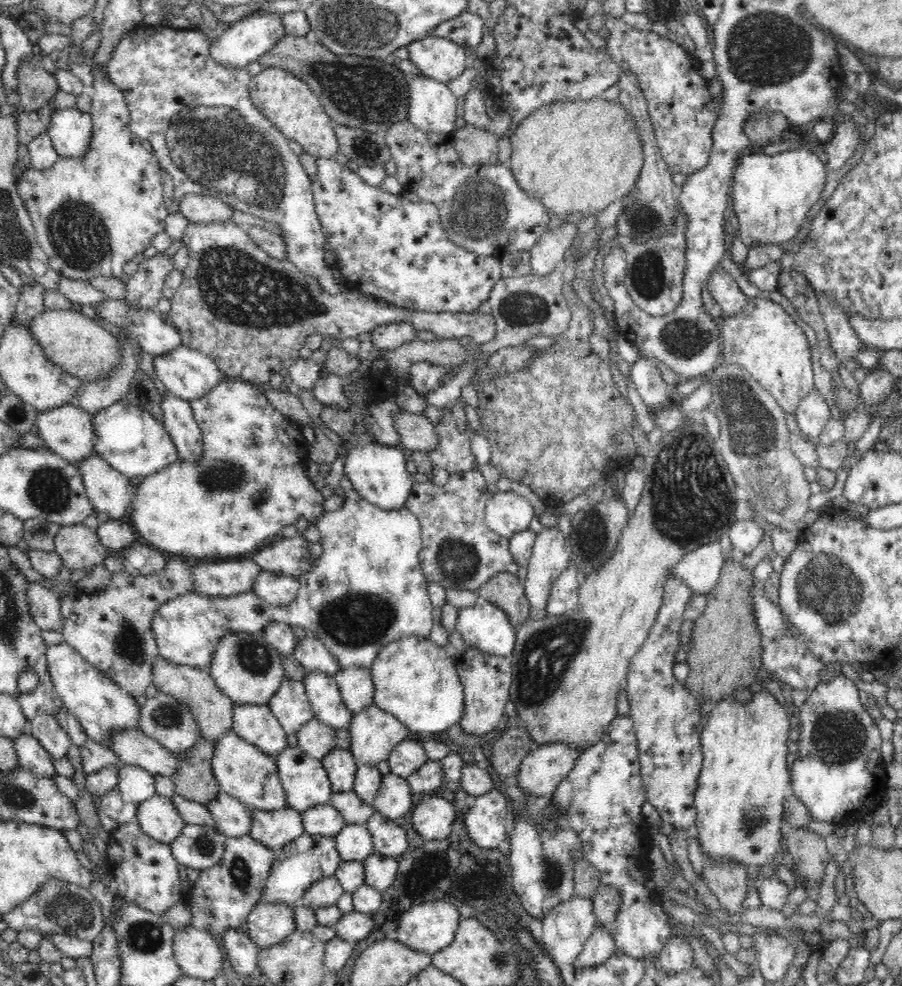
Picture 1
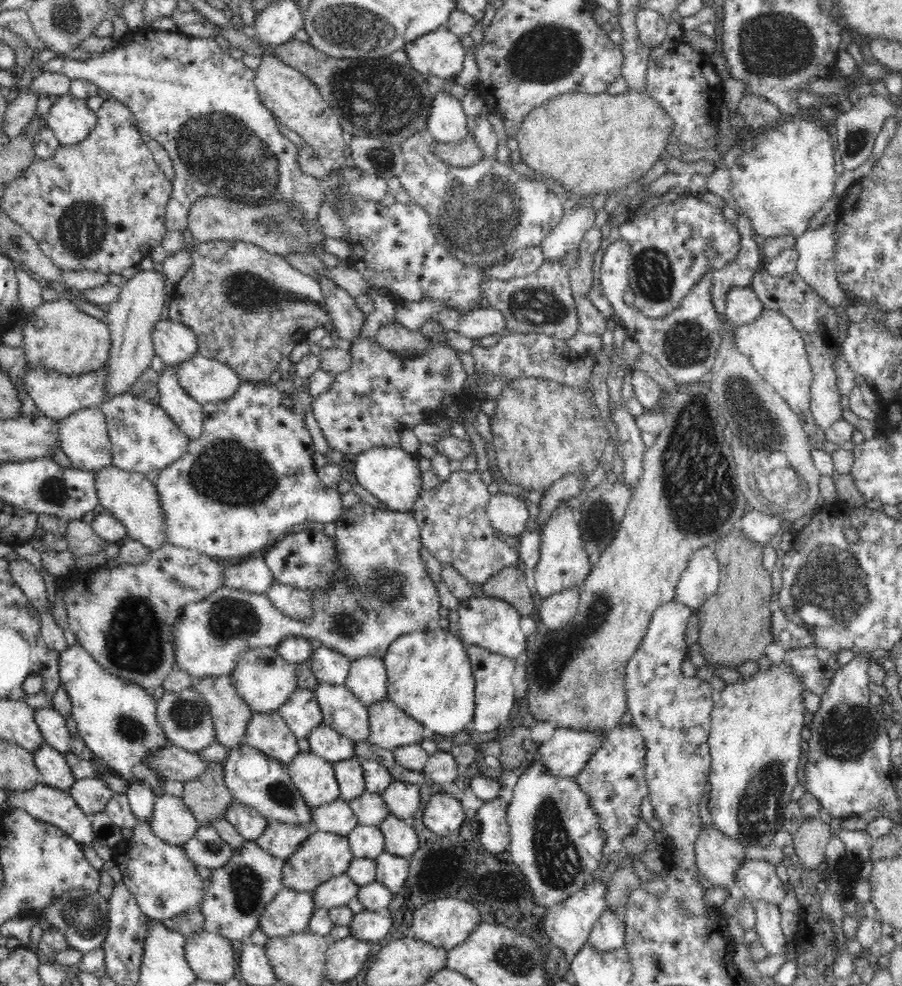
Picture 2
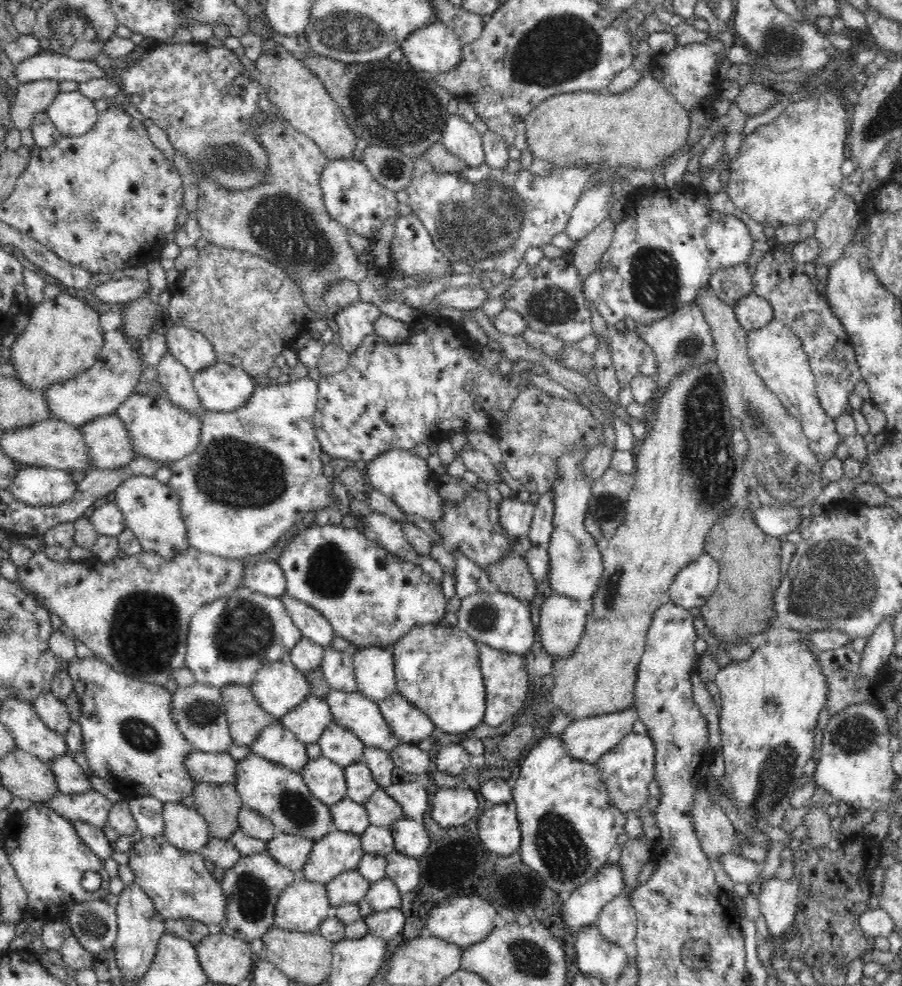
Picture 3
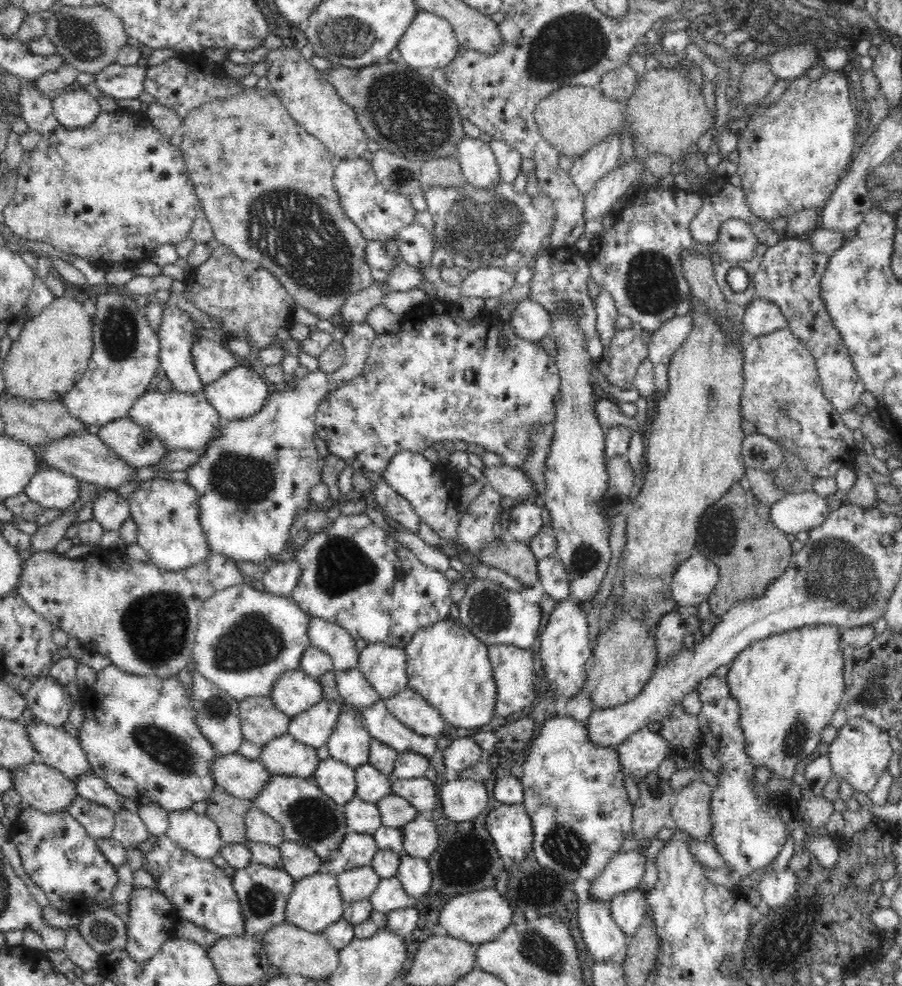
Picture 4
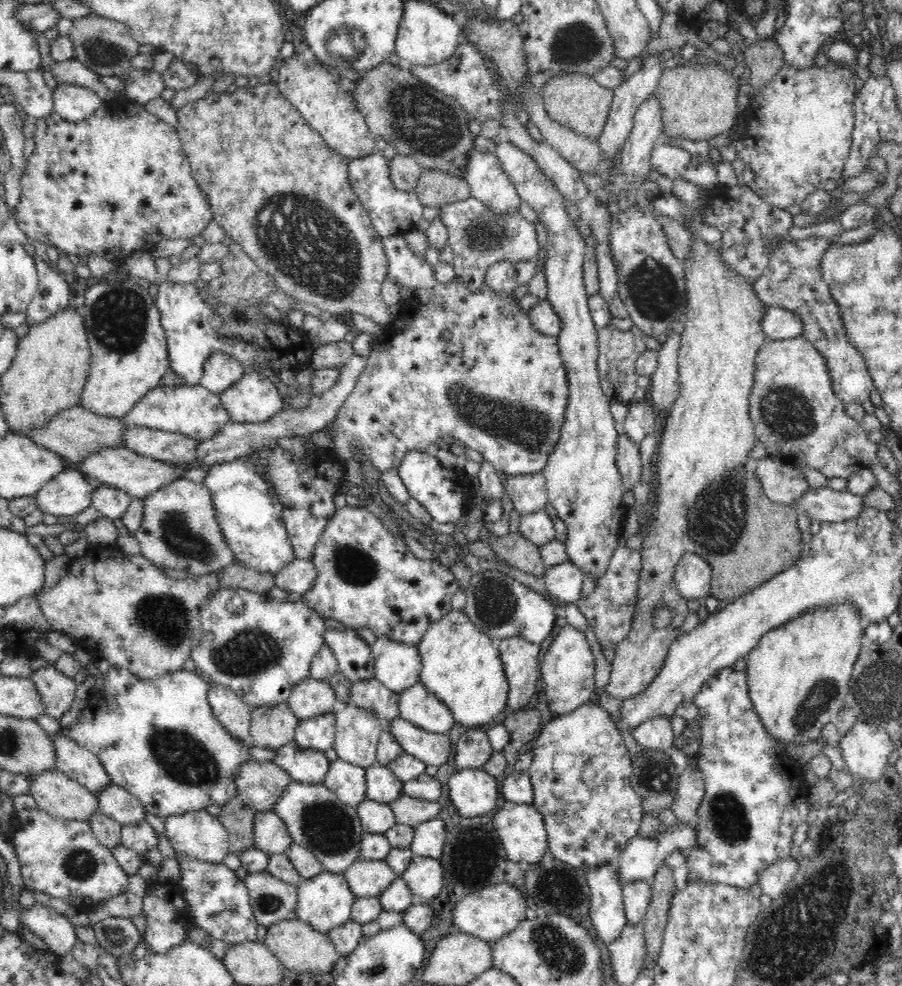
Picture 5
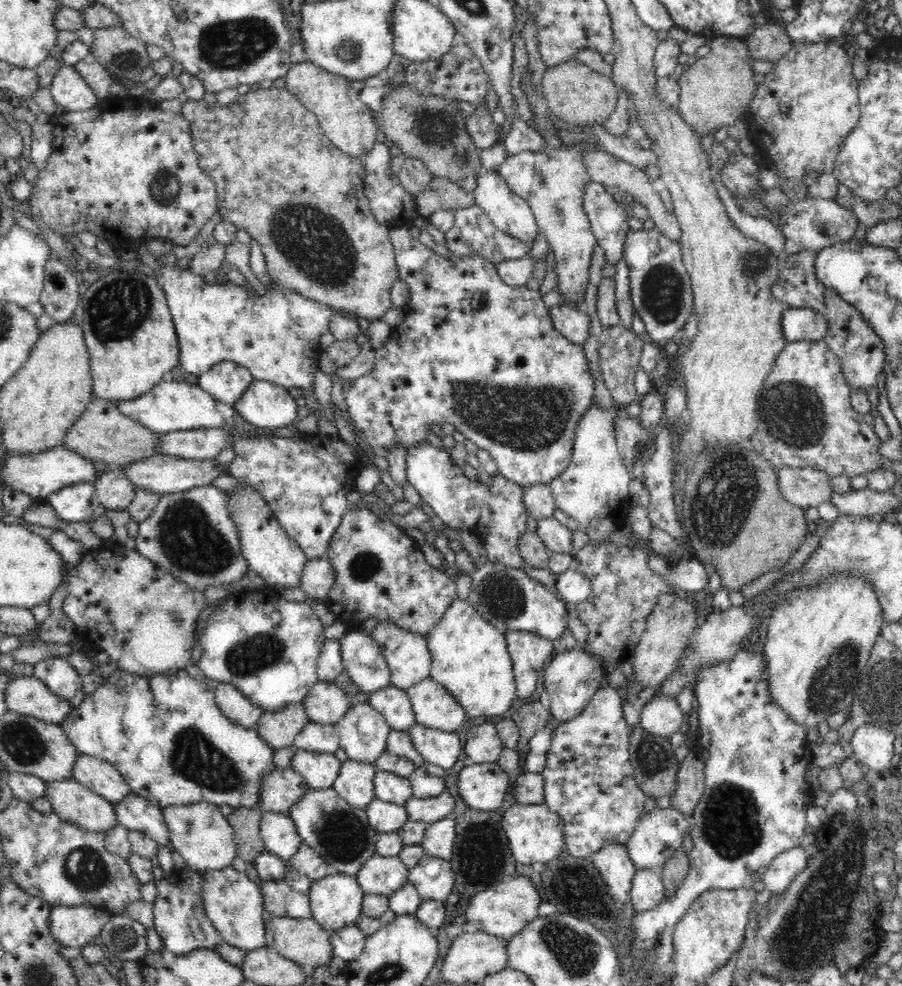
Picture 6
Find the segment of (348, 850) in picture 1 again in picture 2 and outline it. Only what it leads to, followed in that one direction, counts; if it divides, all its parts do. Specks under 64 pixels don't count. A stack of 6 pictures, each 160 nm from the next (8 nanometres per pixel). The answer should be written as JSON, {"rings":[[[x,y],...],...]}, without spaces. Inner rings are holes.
{"rings":[[[358,825],[347,834],[353,858],[375,859],[385,851],[384,835],[378,826]]]}

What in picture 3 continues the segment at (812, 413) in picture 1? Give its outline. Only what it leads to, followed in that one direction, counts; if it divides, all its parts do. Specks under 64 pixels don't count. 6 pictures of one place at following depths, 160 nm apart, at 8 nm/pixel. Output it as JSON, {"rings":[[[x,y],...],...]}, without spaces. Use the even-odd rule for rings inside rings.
{"rings":[[[768,252],[754,272],[753,291],[768,299],[773,308],[773,318],[789,326],[803,342],[824,412],[834,419],[842,416],[849,406],[850,394],[863,378],[845,328],[828,304],[823,274],[814,262],[796,264],[792,255],[786,252]]]}

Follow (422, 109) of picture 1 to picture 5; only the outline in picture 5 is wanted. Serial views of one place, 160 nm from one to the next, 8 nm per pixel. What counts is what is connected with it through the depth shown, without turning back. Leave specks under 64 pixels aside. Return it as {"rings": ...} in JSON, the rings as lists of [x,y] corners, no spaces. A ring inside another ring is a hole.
{"rings":[[[472,148],[468,158],[466,180],[471,196],[498,214],[519,213],[521,198],[504,173],[495,152]]]}

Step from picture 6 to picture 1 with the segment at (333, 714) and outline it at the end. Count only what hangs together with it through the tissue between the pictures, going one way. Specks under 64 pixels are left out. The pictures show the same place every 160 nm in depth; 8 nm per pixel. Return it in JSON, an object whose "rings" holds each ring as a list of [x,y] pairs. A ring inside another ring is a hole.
{"rings":[[[232,632],[221,636],[212,664],[208,667],[210,676],[217,687],[236,704],[267,705],[278,690],[281,680],[286,677],[281,654],[278,653],[260,633]]]}

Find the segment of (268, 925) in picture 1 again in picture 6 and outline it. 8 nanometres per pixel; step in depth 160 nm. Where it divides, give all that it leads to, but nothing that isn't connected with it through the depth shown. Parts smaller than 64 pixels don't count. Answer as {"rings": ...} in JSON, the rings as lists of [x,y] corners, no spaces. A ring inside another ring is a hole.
{"rings":[[[331,872],[312,881],[308,895],[311,918],[325,930],[337,931],[354,924],[362,915],[365,894],[355,876]]]}

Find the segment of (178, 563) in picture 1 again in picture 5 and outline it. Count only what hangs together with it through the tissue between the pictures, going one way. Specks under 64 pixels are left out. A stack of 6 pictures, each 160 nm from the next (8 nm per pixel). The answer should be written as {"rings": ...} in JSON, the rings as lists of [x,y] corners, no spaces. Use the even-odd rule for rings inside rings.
{"rings":[[[116,542],[105,546],[91,545],[81,557],[66,560],[66,565],[67,573],[64,577],[60,578],[56,586],[52,586],[51,588],[42,586],[33,596],[38,601],[38,605],[40,605],[40,609],[42,609],[42,613],[44,613],[44,617],[46,617],[46,621],[48,621],[52,631],[60,631],[61,633],[72,636],[75,639],[76,645],[80,646],[80,648],[84,648],[84,650],[94,654],[97,658],[107,660],[112,667],[128,669],[132,674],[143,679],[153,679],[164,673],[179,671],[184,667],[186,660],[191,658],[191,651],[199,644],[202,636],[199,616],[201,607],[211,596],[211,593],[215,592],[221,584],[220,573],[222,570],[205,575],[193,575],[191,572],[188,572],[184,579],[172,578],[162,573],[158,566],[150,562],[144,555],[127,555]]]}

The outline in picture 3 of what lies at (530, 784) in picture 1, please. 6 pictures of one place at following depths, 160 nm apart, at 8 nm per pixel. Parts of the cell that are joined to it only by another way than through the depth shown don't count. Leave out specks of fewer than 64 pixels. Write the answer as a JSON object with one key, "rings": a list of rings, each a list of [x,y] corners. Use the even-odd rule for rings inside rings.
{"rings":[[[632,706],[628,710],[616,712],[616,714],[602,714],[601,716],[575,720],[559,734],[559,737],[569,756],[582,762],[595,764],[603,754],[606,754],[606,752],[612,750],[613,746],[620,743],[624,736],[633,733],[633,725],[638,720],[640,720],[640,716],[637,715],[635,706]]]}

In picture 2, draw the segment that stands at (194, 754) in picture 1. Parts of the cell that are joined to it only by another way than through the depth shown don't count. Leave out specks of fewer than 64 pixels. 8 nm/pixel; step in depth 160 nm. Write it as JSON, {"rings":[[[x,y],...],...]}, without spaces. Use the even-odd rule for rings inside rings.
{"rings":[[[211,762],[197,780],[183,783],[182,800],[202,825],[211,826],[214,819],[224,817],[225,810],[234,800],[223,778],[223,765]]]}

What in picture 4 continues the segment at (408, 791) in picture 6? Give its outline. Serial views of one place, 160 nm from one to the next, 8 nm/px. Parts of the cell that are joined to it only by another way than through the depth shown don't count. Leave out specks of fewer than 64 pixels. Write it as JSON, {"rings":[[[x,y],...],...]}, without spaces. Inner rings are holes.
{"rings":[[[369,762],[355,768],[355,777],[355,796],[364,802],[378,802],[383,796],[392,792],[391,778]]]}

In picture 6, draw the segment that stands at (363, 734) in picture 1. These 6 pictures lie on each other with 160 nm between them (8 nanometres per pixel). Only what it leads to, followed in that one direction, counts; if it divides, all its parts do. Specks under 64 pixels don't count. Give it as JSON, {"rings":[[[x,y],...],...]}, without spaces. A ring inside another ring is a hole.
{"rings":[[[431,676],[405,691],[417,724],[445,732],[462,732],[468,726],[464,708]]]}

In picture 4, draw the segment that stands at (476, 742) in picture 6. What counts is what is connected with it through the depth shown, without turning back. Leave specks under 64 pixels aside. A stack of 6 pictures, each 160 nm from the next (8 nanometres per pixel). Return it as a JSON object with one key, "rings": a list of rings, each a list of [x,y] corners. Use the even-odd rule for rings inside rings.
{"rings":[[[456,738],[443,750],[443,762],[449,773],[459,773],[482,760],[481,754],[482,749],[473,738]]]}

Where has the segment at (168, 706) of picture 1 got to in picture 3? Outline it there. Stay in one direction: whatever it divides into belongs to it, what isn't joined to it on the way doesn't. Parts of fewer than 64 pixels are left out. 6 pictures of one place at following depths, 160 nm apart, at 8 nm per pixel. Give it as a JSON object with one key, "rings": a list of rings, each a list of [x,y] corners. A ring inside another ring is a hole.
{"rings":[[[198,682],[188,687],[178,686],[172,695],[171,707],[174,723],[194,750],[209,753],[226,752],[233,744],[230,724],[226,719],[225,708],[223,708],[223,700],[221,700],[220,691],[216,687]]]}

